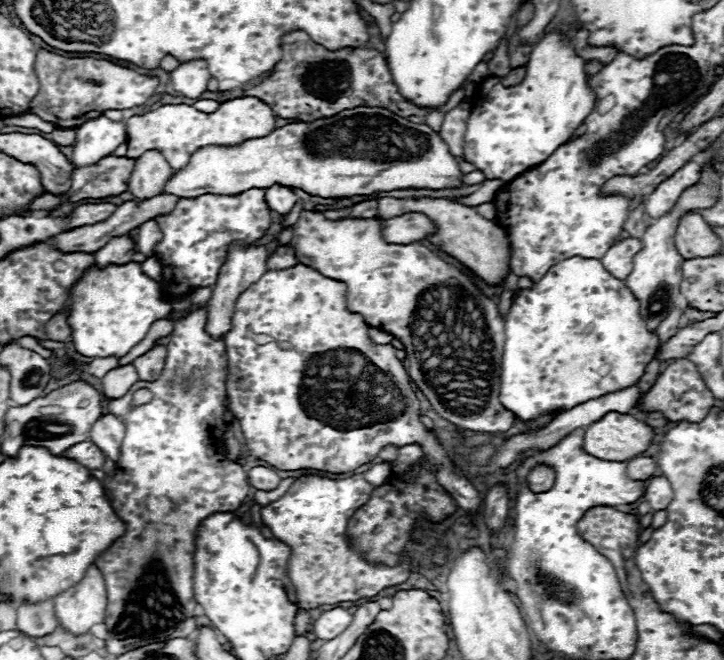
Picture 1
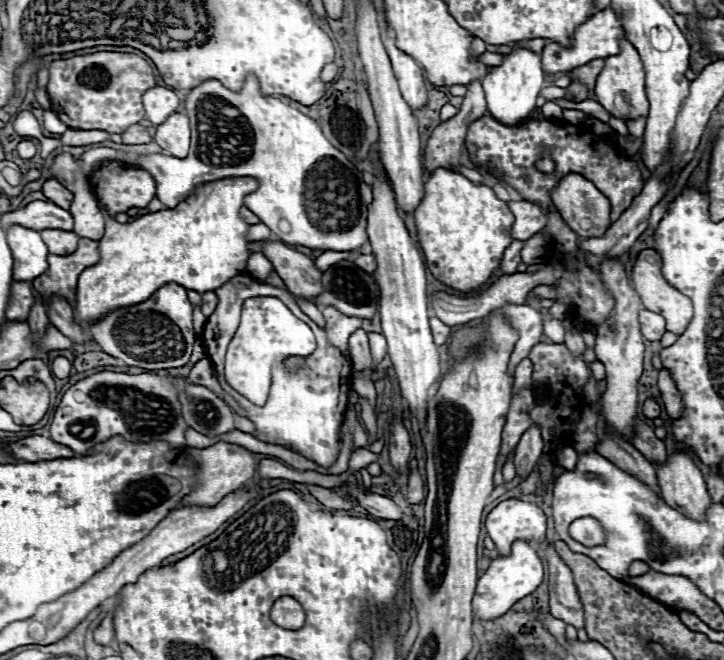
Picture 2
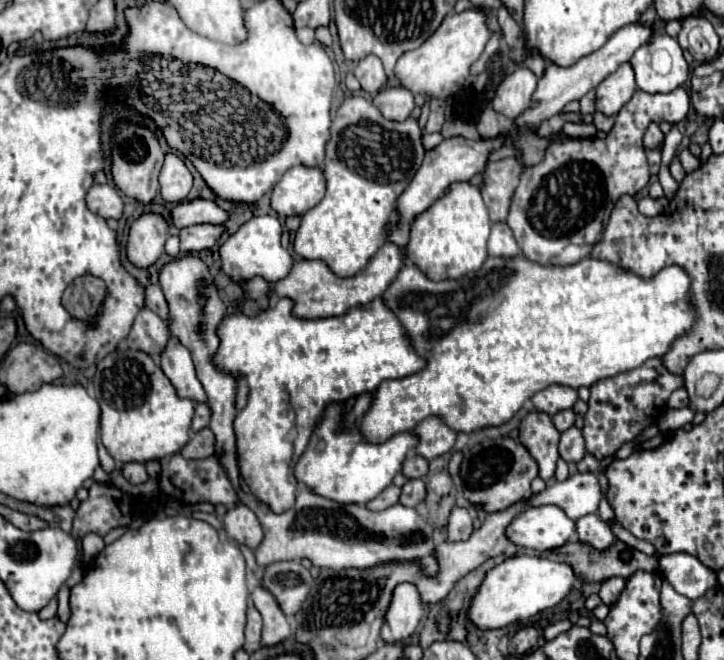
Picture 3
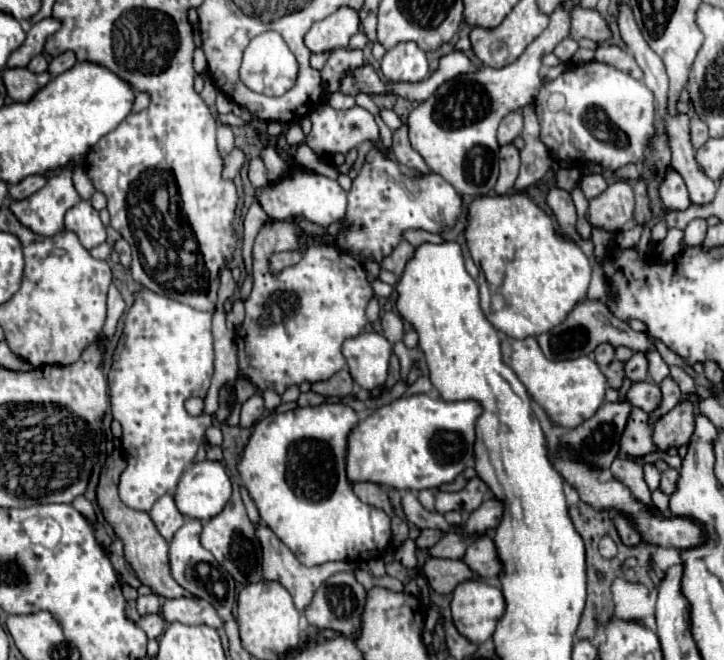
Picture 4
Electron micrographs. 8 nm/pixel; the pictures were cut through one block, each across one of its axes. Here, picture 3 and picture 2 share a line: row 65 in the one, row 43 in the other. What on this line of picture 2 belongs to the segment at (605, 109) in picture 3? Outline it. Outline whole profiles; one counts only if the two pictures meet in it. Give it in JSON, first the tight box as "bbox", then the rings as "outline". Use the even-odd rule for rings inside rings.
{"bbox":[596,40,648,122],"outline":[[[622,40],[622,52],[616,56],[606,58],[606,66],[600,72],[596,80],[596,102],[600,102],[608,114],[614,118],[620,118],[624,122],[648,116],[648,98],[644,92],[644,70],[642,70],[642,60],[636,52],[636,48],[628,42]]]}

